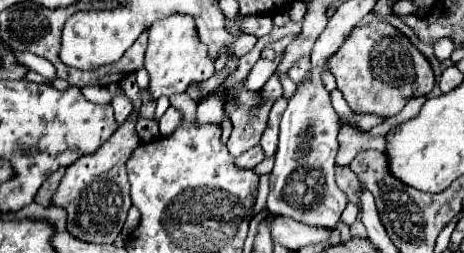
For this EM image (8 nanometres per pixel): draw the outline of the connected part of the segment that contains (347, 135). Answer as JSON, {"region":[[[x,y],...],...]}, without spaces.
{"region":[[[350,127],[340,129],[338,143],[340,143],[340,151],[336,157],[338,165],[348,165],[362,149],[378,149],[378,151],[386,149],[386,137],[372,139],[372,137],[366,137],[362,131],[354,131]]]}

